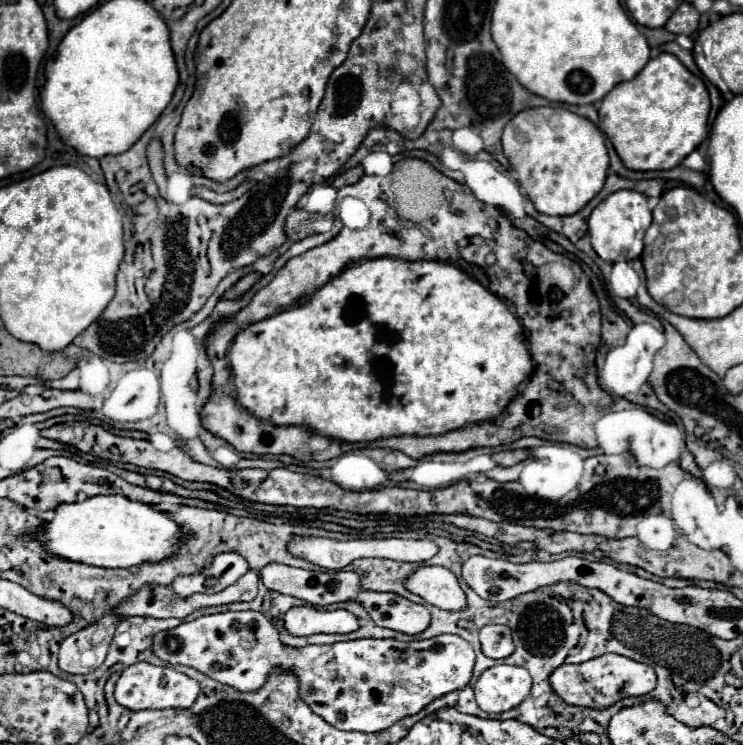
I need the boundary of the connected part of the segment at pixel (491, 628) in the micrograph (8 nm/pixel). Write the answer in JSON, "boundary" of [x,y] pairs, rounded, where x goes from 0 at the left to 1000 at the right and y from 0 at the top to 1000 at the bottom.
{"boundary":[[[653,839],[647,844],[647,871],[661,885],[680,885],[693,874],[688,844],[682,839]]]}

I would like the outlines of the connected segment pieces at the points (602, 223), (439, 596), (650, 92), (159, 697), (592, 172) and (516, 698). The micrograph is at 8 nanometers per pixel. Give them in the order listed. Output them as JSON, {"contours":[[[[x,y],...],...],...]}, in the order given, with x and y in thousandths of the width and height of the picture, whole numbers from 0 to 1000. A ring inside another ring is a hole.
{"contours":[[[[828,256],[812,267],[793,291],[793,318],[801,340],[814,350],[849,350],[865,337],[865,318],[876,302],[876,281],[871,264],[857,256]]],[[[567,761],[548,774],[548,791],[591,817],[594,807],[629,807],[615,772],[599,761]]],[[[903,71],[873,79],[849,109],[830,111],[806,144],[806,173],[822,187],[838,221],[852,230],[911,224],[952,184],[952,160],[954,125],[949,111]]],[[[182,890],[166,901],[155,919],[155,938],[166,949],[176,952],[227,952],[227,949],[257,949],[268,933],[268,917],[230,895],[211,895],[203,890]]],[[[717,144],[696,152],[677,173],[677,205],[682,208],[688,227],[696,232],[701,254],[712,262],[720,281],[734,289],[774,289],[782,283],[812,254],[820,227],[812,179],[793,160],[758,144]]],[[[666,893],[639,917],[639,938],[655,957],[677,957],[699,949],[715,933],[717,911],[704,895]]]]}

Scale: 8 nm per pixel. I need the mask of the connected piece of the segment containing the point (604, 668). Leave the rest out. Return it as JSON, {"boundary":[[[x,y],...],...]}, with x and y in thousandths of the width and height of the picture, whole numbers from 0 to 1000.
{"boundary":[[[809,879],[803,885],[779,890],[779,893],[752,893],[742,906],[739,917],[744,928],[763,944],[777,949],[795,949],[795,952],[814,952],[828,946],[841,936],[865,936],[876,930],[884,919],[884,909],[879,895],[868,890],[857,890],[838,879]]]}

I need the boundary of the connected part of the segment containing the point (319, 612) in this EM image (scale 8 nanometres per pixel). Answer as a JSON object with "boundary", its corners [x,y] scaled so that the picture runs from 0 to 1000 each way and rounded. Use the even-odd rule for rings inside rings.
{"boundary":[[[419,812],[394,815],[384,823],[384,844],[392,852],[421,852],[421,850],[472,850],[483,844],[480,828],[470,820],[424,817]]]}

